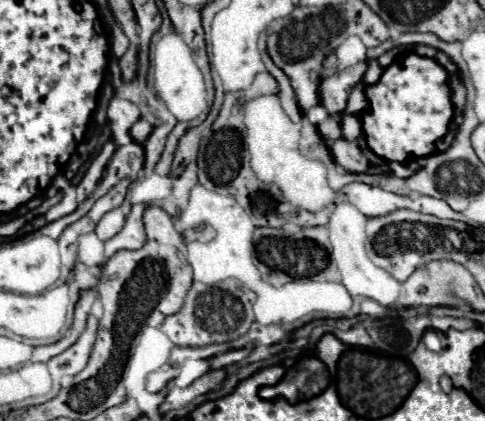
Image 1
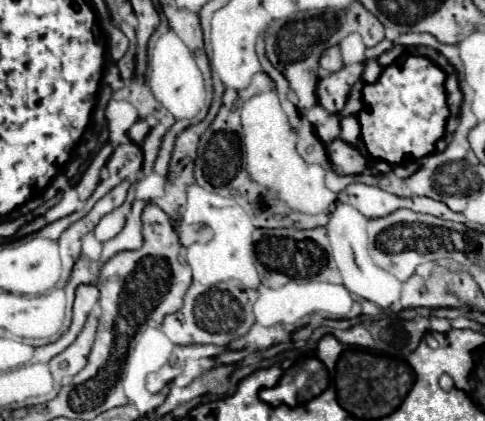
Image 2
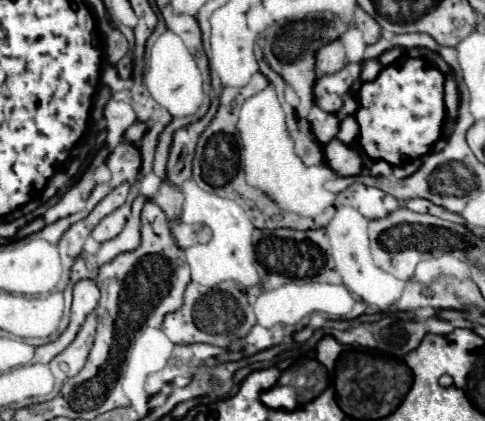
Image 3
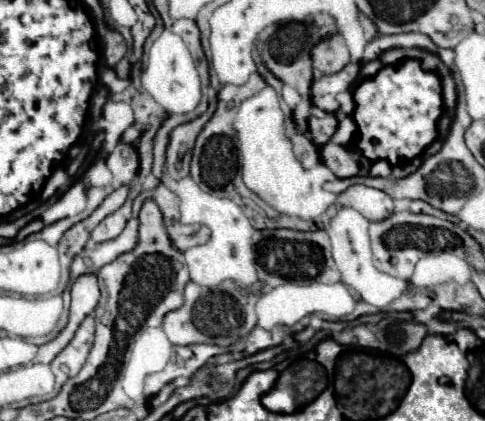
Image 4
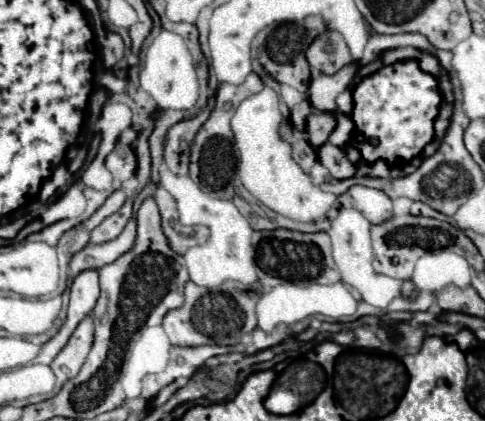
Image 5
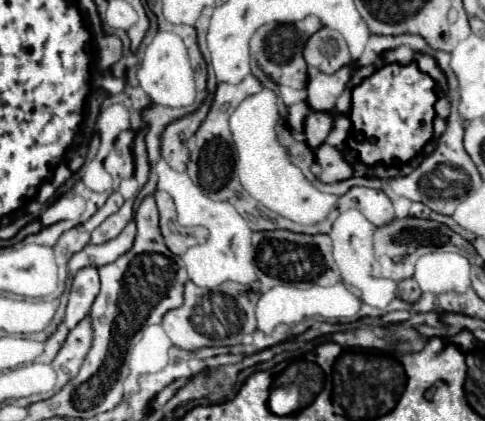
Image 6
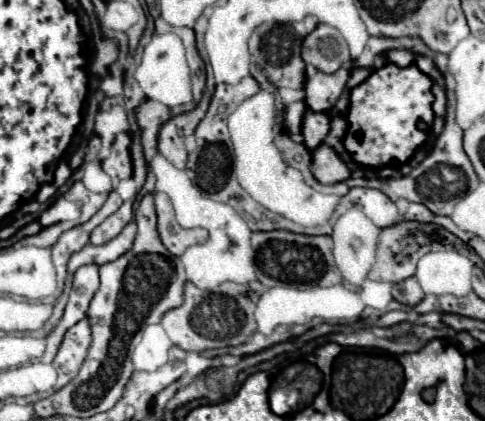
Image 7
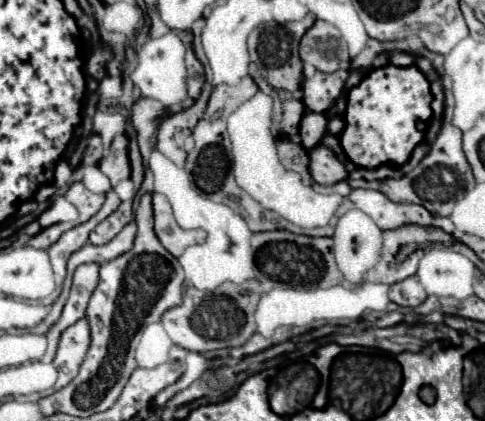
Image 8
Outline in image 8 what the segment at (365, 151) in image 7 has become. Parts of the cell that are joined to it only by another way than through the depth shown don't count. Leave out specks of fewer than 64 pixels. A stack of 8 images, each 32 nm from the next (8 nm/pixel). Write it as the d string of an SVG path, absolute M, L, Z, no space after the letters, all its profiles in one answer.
M386 64L372 70L348 94L348 108L344 114L346 128L340 138L344 152L354 164L370 170L386 164L402 166L426 136L428 120L432 120L430 102L430 82L416 66L400 68Z

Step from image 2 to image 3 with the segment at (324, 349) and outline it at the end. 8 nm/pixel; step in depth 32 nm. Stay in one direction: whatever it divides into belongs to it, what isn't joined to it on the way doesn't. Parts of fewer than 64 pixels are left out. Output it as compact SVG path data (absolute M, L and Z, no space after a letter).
M324 336L316 347L315 358L324 364L330 372L336 370L336 362L338 362L338 356L344 351L344 346L340 342L336 342L332 336Z

